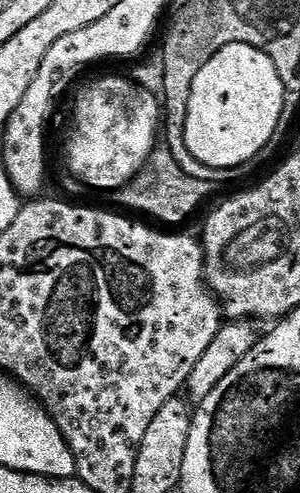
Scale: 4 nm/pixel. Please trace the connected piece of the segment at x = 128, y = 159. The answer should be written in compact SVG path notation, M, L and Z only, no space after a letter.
M103 76L87 84L75 96L75 129L67 136L67 164L83 184L99 192L126 189L137 173L145 167L147 159L156 151L155 135L161 132L161 100L134 79Z

